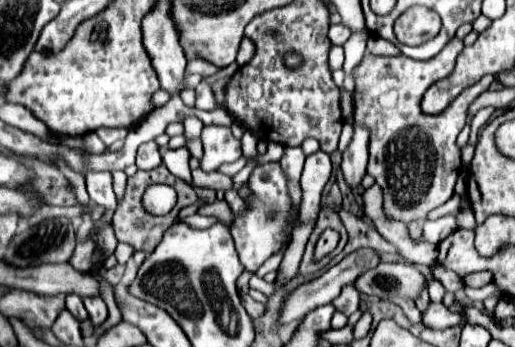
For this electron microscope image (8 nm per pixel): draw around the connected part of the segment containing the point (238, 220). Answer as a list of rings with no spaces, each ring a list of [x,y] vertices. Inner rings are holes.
[[[269,162],[263,166],[257,166],[247,182],[249,196],[245,198],[245,212],[235,214],[235,220],[231,224],[231,236],[235,240],[235,248],[239,252],[239,258],[249,272],[257,272],[259,264],[263,264],[267,258],[271,258],[277,252],[285,252],[291,242],[291,232],[295,226],[301,224],[301,208],[297,206],[295,216],[293,212],[293,200],[289,196],[289,178],[283,172],[279,162]]]

